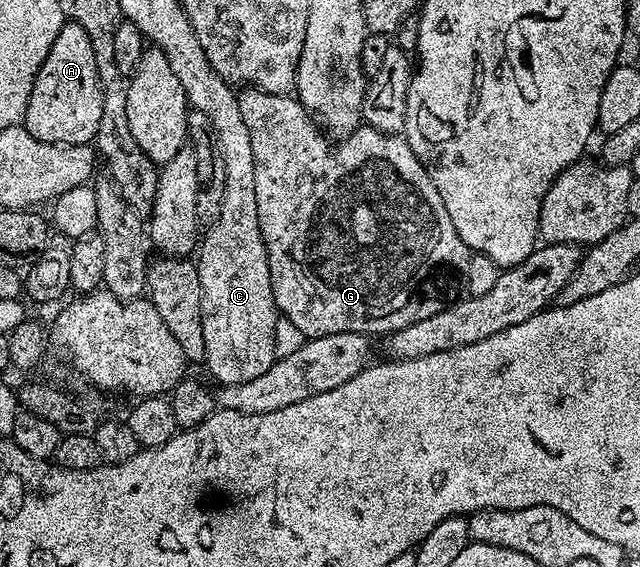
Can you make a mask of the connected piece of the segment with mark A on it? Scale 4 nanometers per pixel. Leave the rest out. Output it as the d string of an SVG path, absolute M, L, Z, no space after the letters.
M68 21L58 31L58 39L54 39L34 79L22 124L42 143L92 145L101 119L102 87L98 79L98 63L94 63L94 47L90 47L86 31L82 31L76 21Z

